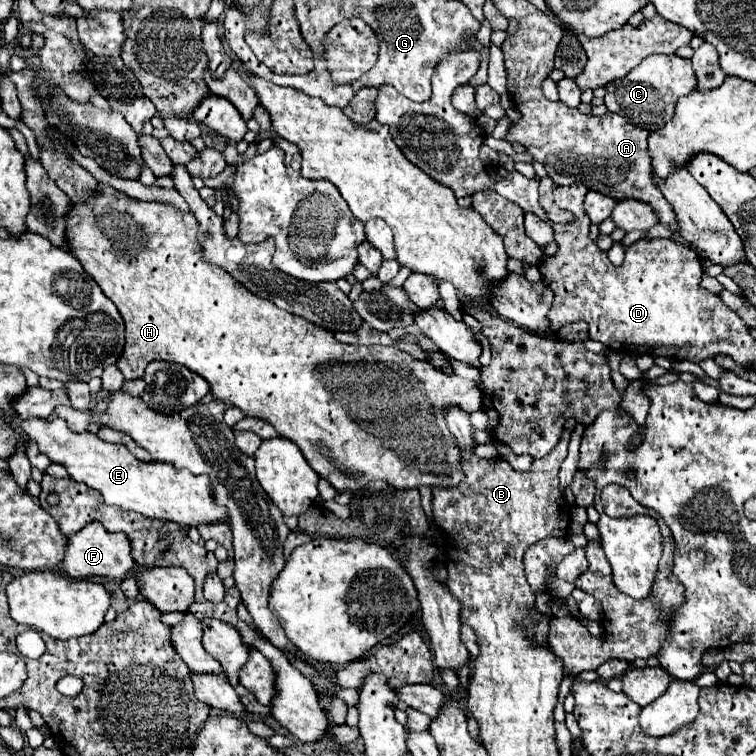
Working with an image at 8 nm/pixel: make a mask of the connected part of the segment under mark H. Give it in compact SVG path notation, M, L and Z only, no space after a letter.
M99 183L97 195L93 199L89 199L87 203L75 203L75 207L67 219L67 237L69 237L69 249L71 249L73 257L79 259L83 269L97 281L97 285L103 289L103 293L117 305L117 309L125 321L125 347L123 347L121 357L117 359L117 367L125 379L141 379L147 363L151 363L151 361L169 361L169 363L177 363L177 365L191 369L193 373L201 375L209 383L215 399L221 399L227 405L241 409L249 417L257 417L257 419L271 423L281 437L291 439L303 451L305 459L319 473L319 477L329 481L339 493L345 493L345 491L357 493L373 481L387 481L395 489L411 489L411 487L421 487L421 485L453 487L465 479L465 473L461 469L461 453L457 449L455 437L447 429L445 411L451 405L457 405L465 413L483 409L481 391L475 387L473 381L433 369L433 365L429 365L425 361L417 361L409 353L405 353L397 347L339 343L329 329L313 325L293 313L285 313L285 311L277 309L271 301L265 301L265 299L249 293L241 283L237 283L233 277L229 277L229 273L225 273L223 269L217 269L215 265L209 265L207 261L201 259L203 255L201 255L201 247L197 243L197 219L189 211L185 213L171 205L145 203L139 199L131 199L131 197L115 191L113 187Z

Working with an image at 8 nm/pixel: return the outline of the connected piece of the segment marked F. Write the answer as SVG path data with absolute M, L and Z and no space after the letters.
M93 521L69 537L69 543L65 549L65 559L63 559L61 567L67 575L71 575L75 579L85 579L85 577L125 579L133 573L133 569L137 565L131 551L133 551L133 547L125 533L109 533L103 529L101 523Z

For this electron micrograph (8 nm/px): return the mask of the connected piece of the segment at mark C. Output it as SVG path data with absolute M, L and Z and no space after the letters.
M649 55L623 79L607 83L605 85L607 95L603 97L603 101L609 113L617 113L641 129L657 131L673 117L677 99L681 95L691 93L693 89L695 77L689 59L681 59L677 55Z

